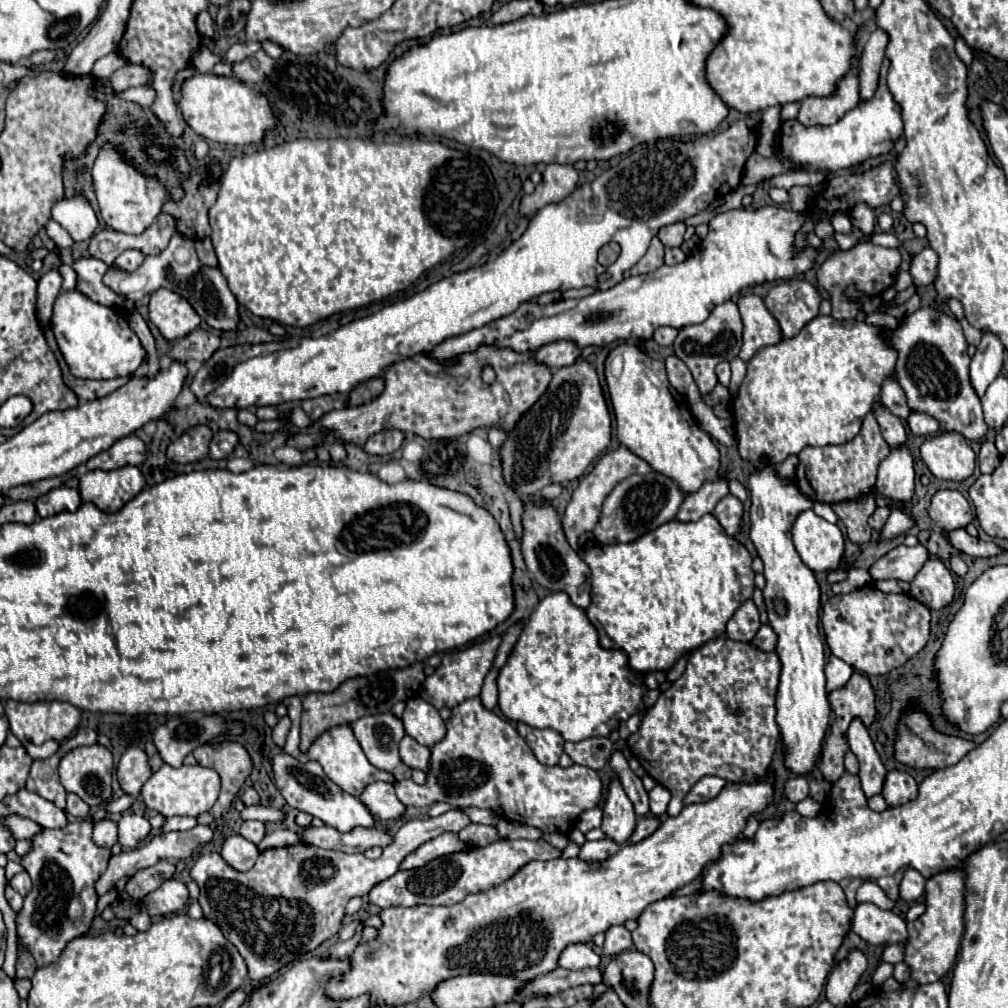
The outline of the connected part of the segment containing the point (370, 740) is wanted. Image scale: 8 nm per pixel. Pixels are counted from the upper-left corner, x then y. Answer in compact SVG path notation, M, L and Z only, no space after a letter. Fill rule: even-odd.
M391 712L363 716L351 728L373 766L391 772L395 780L411 778L411 768L401 762L397 750L399 740L405 736L403 722L397 716Z

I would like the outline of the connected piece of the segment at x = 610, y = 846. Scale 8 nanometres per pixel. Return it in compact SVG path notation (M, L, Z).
M609 838L597 840L597 842L585 842L579 850L579 858L585 862L605 862L607 858L611 858L621 846L615 844Z

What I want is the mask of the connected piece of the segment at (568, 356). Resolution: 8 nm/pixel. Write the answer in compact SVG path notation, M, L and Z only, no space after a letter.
M561 340L561 342L553 342L553 344L547 344L547 346L541 346L531 356L535 358L535 362L543 362L549 368L563 368L563 366L571 366L573 362L579 360L581 348L575 346L573 342Z

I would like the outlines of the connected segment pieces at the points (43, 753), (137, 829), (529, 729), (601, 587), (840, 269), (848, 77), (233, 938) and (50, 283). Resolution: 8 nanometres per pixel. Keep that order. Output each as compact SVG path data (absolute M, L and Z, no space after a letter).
M49 740L49 742L41 744L41 746L35 746L35 744L29 742L29 744L25 744L25 748L27 748L27 752L29 752L29 756L31 756L33 760L45 760L45 758L49 758L49 756L53 756L53 754L57 752L59 742Z
M123 812L119 820L119 844L123 848L137 848L149 834L151 826L145 816L137 816L133 812Z
M517 722L517 732L525 738L525 742L529 744L529 748L533 750L533 754L537 756L537 760L541 764L555 766L559 762L559 756L563 754L565 740L557 730L549 730L549 728L539 730L529 724Z
M705 514L703 518L695 520L695 522L679 522L679 520L671 520L643 536L639 536L635 542L629 542L629 544L623 544L623 542L617 542L617 544L601 544L597 540L589 542L583 550L581 550L581 560L591 568L591 604L589 608L585 610L587 618L591 620L591 624L597 628L599 632L599 640L601 640L601 646L603 648L621 648L627 652L629 656L629 666L639 672L639 674L649 674L649 672L655 672L655 670L669 670L681 654L705 644L707 640L713 640L717 636L721 636L725 632L725 624L727 620L735 614L735 610L751 598L753 590L755 590L755 584L753 584L753 576L755 572L751 570L751 554L747 552L747 548L737 542L735 538L731 538L723 526L719 524L719 520L713 516L713 514Z
M859 242L851 250L835 250L819 268L817 268L817 282L823 286L831 296L831 316L835 320L851 320L859 314L861 304L849 296L845 290L855 286L865 296L881 296L887 288L895 284L897 272L901 264L901 254L897 248L883 248L871 242Z
M859 54L851 60L851 70L839 78L835 92L823 98L803 98L797 120L805 126L835 124L847 110L859 104Z
M449 810L437 818L415 818L405 822L395 834L393 844L389 844L379 860L367 860L363 854L345 854L337 850L323 850L311 844L297 844L285 848L267 848L259 854L255 866L247 872L237 872L231 868L219 852L203 854L191 868L191 878L199 886L199 904L203 908L205 918L213 920L229 942L233 942L239 954L245 958L249 968L249 978L261 982L263 978L275 974L281 966L299 958L305 950L315 950L323 940L331 938L339 932L341 918L345 914L345 906L353 896L367 896L369 890L393 876L399 870L399 864L407 854L411 854L423 842L437 838L443 832L459 832L469 826L471 820L463 810Z
M51 270L49 276L39 278L39 282L37 282L37 318L39 318L39 324L43 328L49 326L51 308L53 308L53 302L55 302L59 292L61 292L61 276L59 276L59 272Z

